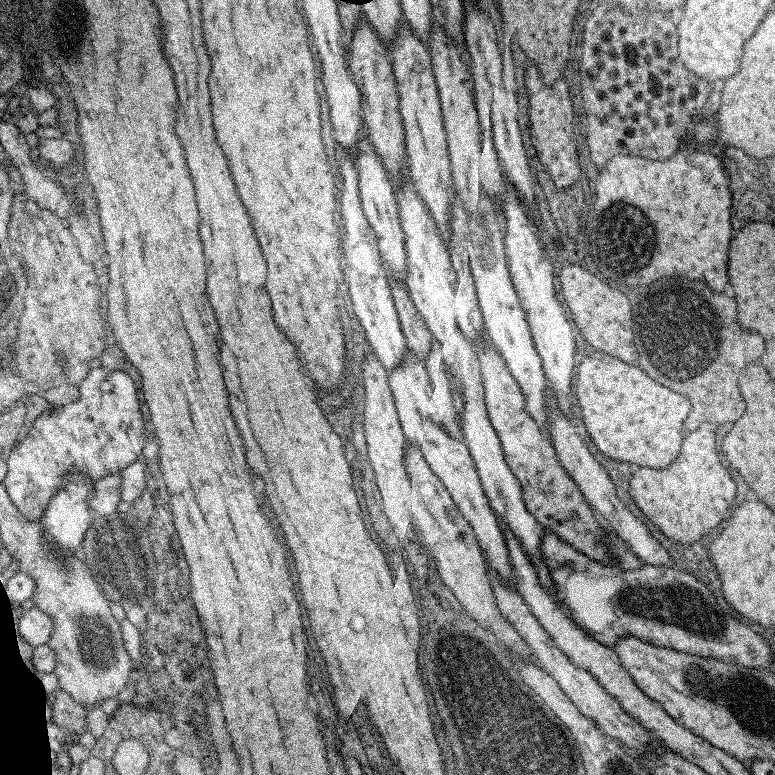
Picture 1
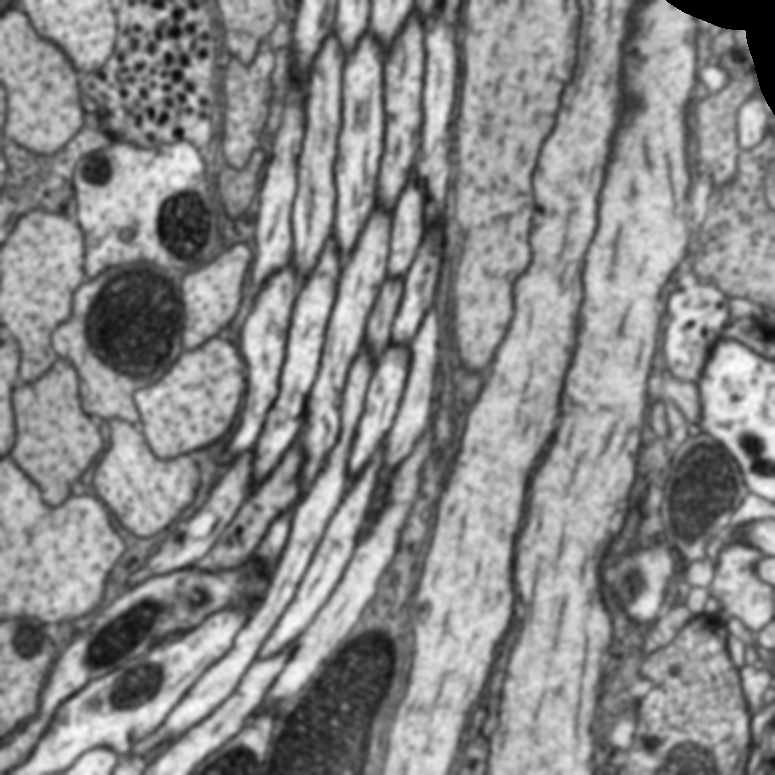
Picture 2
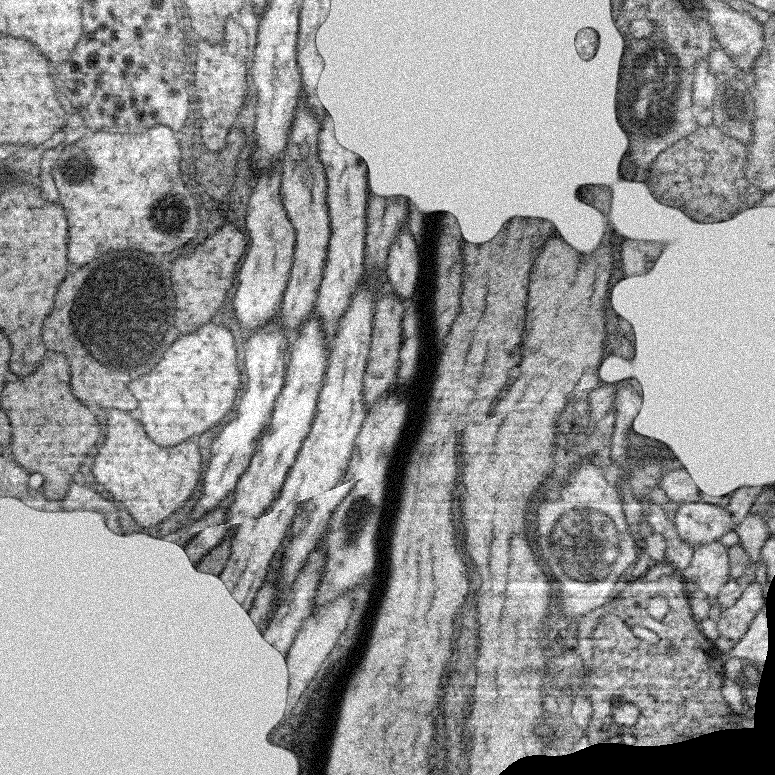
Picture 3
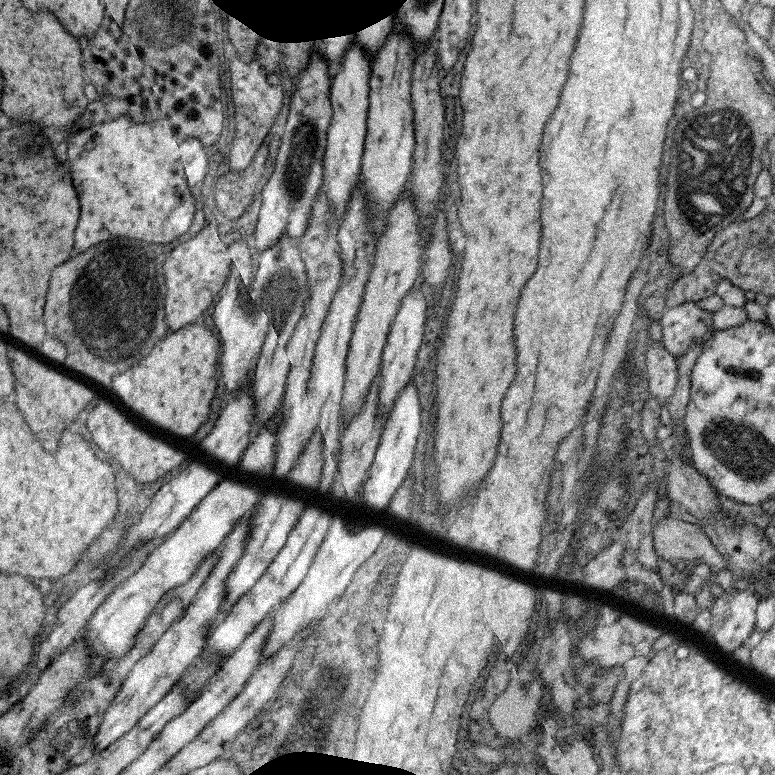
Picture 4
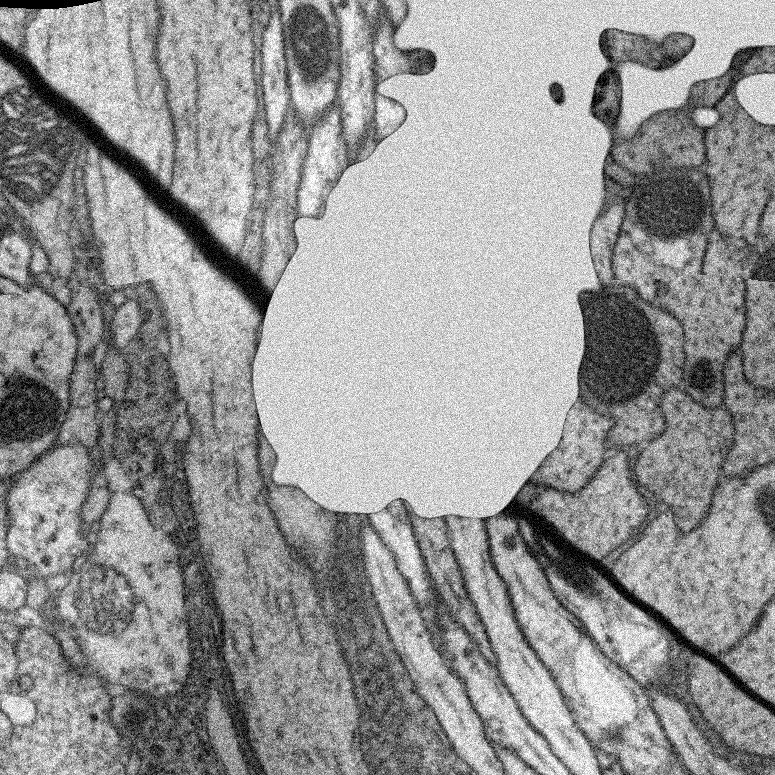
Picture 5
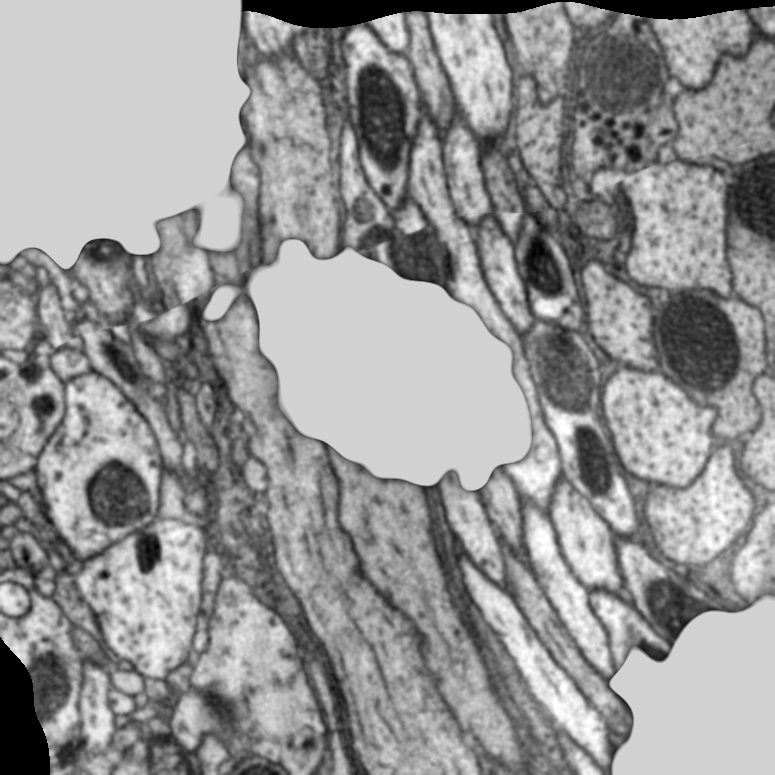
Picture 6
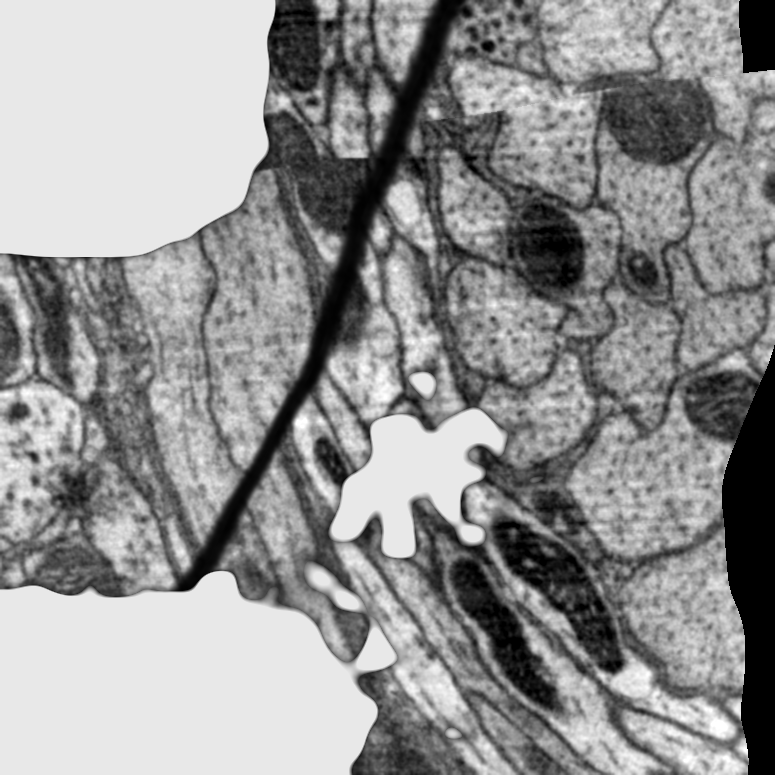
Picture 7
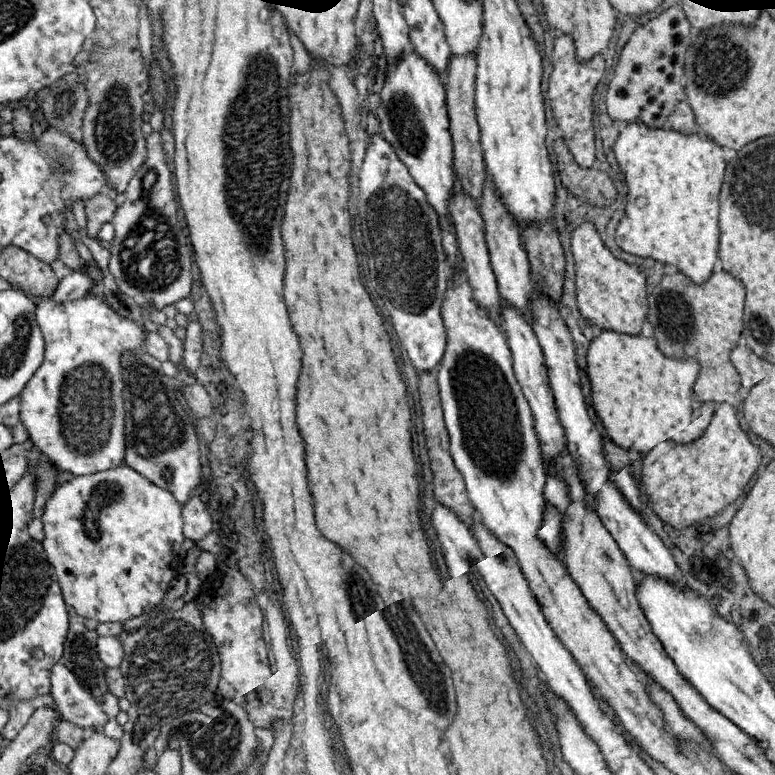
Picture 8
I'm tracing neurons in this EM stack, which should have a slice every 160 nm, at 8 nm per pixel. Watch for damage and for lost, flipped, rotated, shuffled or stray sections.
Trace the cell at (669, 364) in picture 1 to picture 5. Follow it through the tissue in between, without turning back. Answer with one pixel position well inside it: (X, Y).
(624, 356)

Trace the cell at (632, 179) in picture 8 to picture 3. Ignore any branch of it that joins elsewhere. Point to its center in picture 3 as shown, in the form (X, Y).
(122, 192)

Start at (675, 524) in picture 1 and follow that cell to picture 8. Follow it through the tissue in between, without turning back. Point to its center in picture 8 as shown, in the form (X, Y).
(683, 485)

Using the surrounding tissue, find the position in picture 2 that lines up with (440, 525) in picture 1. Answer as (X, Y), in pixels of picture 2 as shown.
(390, 505)

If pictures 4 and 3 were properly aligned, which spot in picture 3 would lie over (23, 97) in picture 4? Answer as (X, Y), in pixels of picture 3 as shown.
(6, 104)

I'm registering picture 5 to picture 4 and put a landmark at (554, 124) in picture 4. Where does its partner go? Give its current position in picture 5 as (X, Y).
(162, 151)

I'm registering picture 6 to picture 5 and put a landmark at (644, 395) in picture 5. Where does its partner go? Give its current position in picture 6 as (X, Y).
(740, 400)

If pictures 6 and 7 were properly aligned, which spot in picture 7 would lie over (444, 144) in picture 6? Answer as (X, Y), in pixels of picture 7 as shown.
(368, 53)

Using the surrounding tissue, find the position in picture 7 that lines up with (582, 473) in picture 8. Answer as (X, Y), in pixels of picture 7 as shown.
(442, 383)

